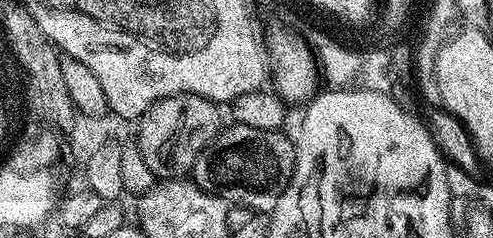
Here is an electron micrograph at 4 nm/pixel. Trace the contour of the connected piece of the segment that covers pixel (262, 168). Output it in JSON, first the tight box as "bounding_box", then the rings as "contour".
{"bounding_box":[191,123,296,213],"contour":[[[233,123],[217,134],[205,152],[198,157],[197,164],[191,172],[191,179],[207,193],[226,199],[230,205],[237,206],[238,203],[241,207],[250,207],[248,210],[253,213],[271,213],[281,196],[283,181],[293,176],[296,152],[294,140],[290,136],[288,139],[281,131],[251,129],[242,123]]]}

